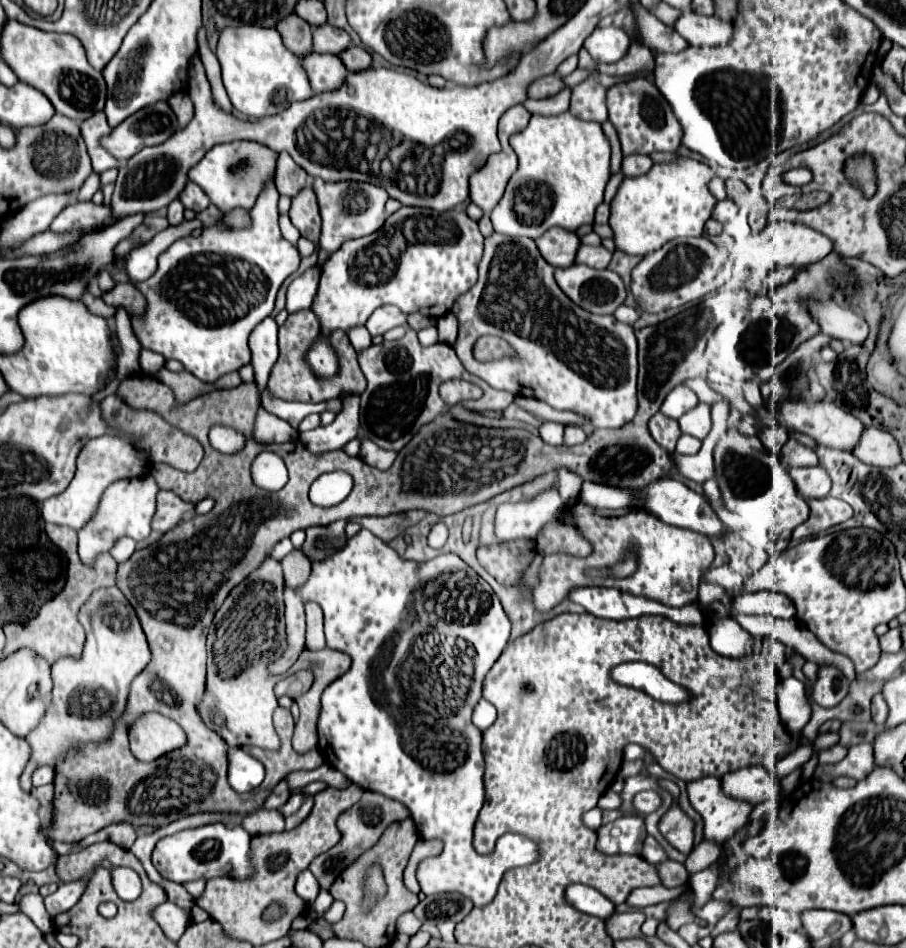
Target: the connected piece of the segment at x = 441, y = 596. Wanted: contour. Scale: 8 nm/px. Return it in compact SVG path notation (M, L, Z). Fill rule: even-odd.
M361 529L355 537L351 537L347 541L345 547L337 549L329 559L323 559L323 561L315 561L311 565L311 575L309 579L293 589L293 587L283 587L283 597L285 597L285 633L287 633L287 649L281 653L281 657L277 657L275 661L269 663L269 671L271 673L285 673L293 663L295 663L295 657L301 655L301 651L305 649L305 639L303 639L303 615L305 615L305 603L307 601L315 601L321 605L323 613L325 613L325 641L327 641L327 647L329 649L337 649L337 651L343 651L347 655L351 655L353 663L351 663L351 669L343 675L343 679L337 679L335 685L327 687L323 697L321 697L321 715L319 715L319 723L317 723L317 733L319 733L319 751L323 753L325 761L341 771L351 783L357 783L361 785L363 789L371 789L371 791L377 791L385 797L391 797L391 799L397 799L405 805L409 805L409 811L411 811L411 817L417 825L417 831L423 839L439 839L443 841L443 851L437 855L437 857L429 857L429 859L423 859L417 867L417 881L421 885L421 891L425 895L433 895L433 893L461 893L465 897L469 897L473 901L475 907L483 907L487 903L493 901L495 893L497 893L497 887L499 887L499 881L505 873L505 869L511 869L511 867L517 867L517 865L529 865L537 859L537 845L533 845L533 841L529 839L523 839L518 834L505 834L501 836L495 846L495 853L491 855L479 855L473 845L471 845L471 837L473 837L473 825L475 825L475 819L477 819L477 813L479 809L483 807L483 799L485 799L485 789L483 789L483 753L481 753L481 731L471 723L471 713L473 713L473 707L477 705L477 701L481 699L481 693L483 693L483 679L485 675L489 673L489 669L493 667L493 663L499 659L501 651L505 649L507 645L507 639L509 639L509 631L511 631L511 621L507 619L497 595L493 593L493 589L481 579L477 577L475 571L471 571L465 563L461 563L463 559L455 553L443 553L435 559L429 559L429 561L407 561L403 557L399 557L387 543L383 543L381 539L377 539L373 533L369 533L367 529ZM453 563L461 563L461 569L463 571L455 571L453 573Z

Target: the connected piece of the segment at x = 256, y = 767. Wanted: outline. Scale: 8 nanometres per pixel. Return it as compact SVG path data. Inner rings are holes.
M241 747L227 749L227 759L229 759L227 779L235 791L247 793L253 787L261 785L261 779L265 777L265 769L245 749L241 749Z

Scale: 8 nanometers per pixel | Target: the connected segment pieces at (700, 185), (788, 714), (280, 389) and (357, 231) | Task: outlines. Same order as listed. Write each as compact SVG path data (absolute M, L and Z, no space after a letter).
M683 157L673 163L661 163L653 165L645 175L639 177L627 177L621 181L617 195L611 201L611 217L609 225L615 233L615 247L629 253L629 255L645 255L649 251L655 251L663 243L675 237L699 237L703 235L703 225L711 217L711 211L715 207L715 197L707 191L709 179L715 177L715 171L701 161Z
M783 679L777 687L777 701L781 721L791 733L803 731L807 721L811 719L811 703L807 703L803 683L797 679Z
M301 309L293 315L287 317L287 321L279 327L278 346L279 359L271 371L267 389L273 397L283 399L283 401L301 401L301 403L321 403L321 401L329 401L329 399L337 399L343 393L363 393L363 389L367 387L365 377L361 375L359 363L357 363L357 353L353 349L353 345L349 343L347 337L329 337L329 343L339 359L339 371L335 377L331 379L319 379L307 365L305 361L305 353L309 351L309 347L315 343L315 339L320 335L321 327L317 317L309 311L309 309Z
M315 179L313 189L317 193L321 213L319 247L327 253L337 251L337 247L341 247L349 239L371 235L387 219L385 201L389 199L389 195L383 187L369 183L325 183L323 179Z

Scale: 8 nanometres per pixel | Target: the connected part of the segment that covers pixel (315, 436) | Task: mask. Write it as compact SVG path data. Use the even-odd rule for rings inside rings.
M343 397L341 403L343 403L343 409L337 413L331 425L317 427L313 431L305 431L299 435L299 439L315 455L341 449L347 441L357 437L359 433L359 397Z

